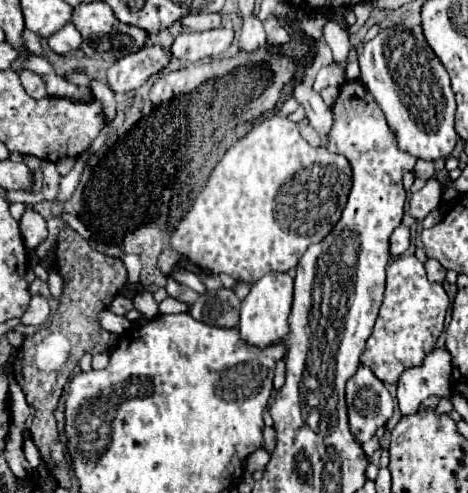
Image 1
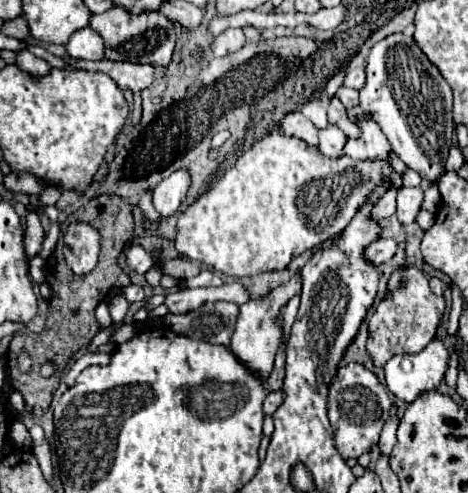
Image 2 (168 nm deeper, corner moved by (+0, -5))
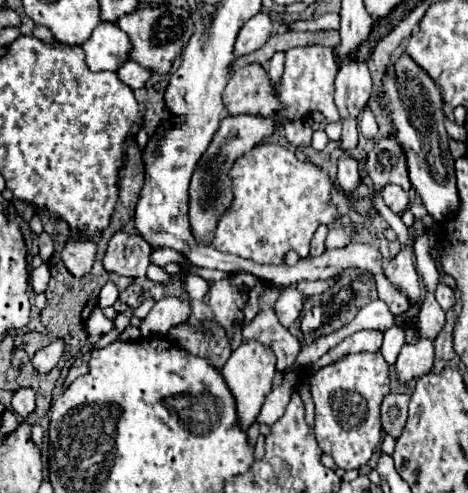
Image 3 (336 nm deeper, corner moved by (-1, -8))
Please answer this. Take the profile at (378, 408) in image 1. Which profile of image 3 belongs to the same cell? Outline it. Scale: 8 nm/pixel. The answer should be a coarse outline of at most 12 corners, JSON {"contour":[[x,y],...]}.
{"contour":[[361,352],[311,380],[315,436],[343,470],[381,442],[389,366]]}

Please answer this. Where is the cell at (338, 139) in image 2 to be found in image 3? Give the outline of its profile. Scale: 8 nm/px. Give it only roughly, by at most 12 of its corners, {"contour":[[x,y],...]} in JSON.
{"contour":[[351,154],[337,160],[337,180],[343,190],[359,184],[359,166]]}

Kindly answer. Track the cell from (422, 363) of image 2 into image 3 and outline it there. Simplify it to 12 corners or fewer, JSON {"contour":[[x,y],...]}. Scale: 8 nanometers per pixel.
{"contour":[[433,340],[405,344],[395,362],[399,382],[433,372]]}

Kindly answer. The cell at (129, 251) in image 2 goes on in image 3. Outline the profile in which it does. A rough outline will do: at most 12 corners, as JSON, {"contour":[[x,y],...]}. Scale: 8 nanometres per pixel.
{"contour":[[117,232],[103,266],[119,276],[141,278],[151,246],[139,234]]}

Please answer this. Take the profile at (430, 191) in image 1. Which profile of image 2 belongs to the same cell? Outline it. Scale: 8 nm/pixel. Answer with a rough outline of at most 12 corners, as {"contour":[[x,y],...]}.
{"contour":[[400,187],[396,217],[414,223],[422,205],[420,187]]}

